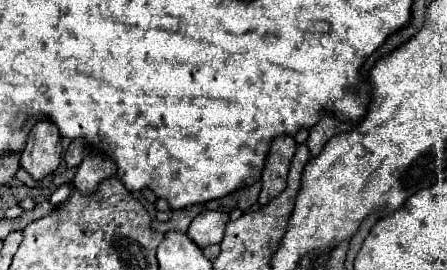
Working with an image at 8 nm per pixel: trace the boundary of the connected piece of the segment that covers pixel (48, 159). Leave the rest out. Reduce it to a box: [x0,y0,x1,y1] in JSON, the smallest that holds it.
[20,120,62,180]

